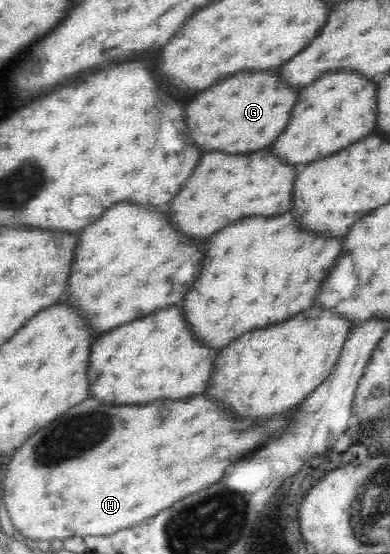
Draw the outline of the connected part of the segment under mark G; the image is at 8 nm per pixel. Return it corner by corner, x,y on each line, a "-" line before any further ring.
241,72
221,84
211,86
203,94
199,94
193,102
189,102
189,128
193,128
193,140
201,144
201,150
205,148
225,148
225,152
239,152
235,155
246,155
241,152
253,152
253,148
265,148
265,144
275,142
275,138
281,134
285,124
289,122
289,112
297,100
297,92
291,90
287,84
279,82
277,74
273,72

